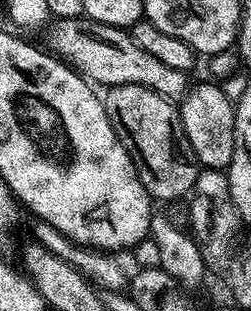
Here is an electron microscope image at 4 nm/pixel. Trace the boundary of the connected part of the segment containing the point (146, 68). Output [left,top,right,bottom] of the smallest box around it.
[58,17,188,104]

